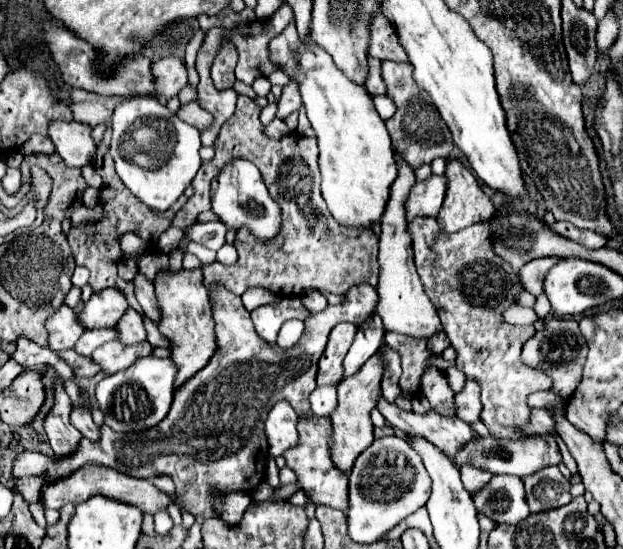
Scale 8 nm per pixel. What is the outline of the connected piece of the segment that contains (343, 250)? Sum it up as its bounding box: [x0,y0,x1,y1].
[172,82,380,296]

